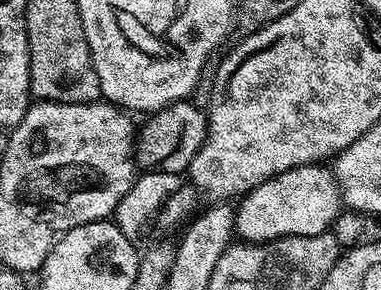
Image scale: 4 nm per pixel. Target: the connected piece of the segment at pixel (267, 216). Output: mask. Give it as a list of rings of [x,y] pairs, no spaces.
[[[326,164],[302,165],[270,177],[238,202],[235,233],[244,242],[276,241],[282,237],[321,235],[328,232],[341,212],[339,184]]]

